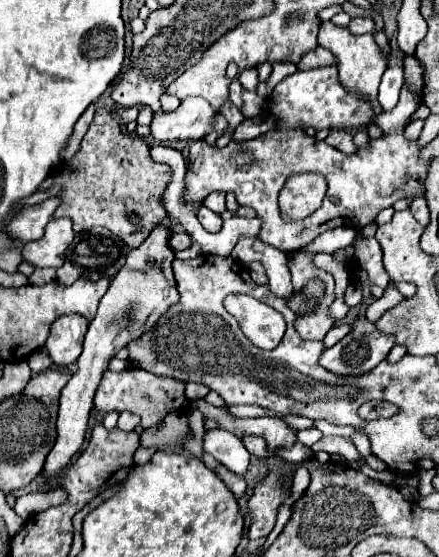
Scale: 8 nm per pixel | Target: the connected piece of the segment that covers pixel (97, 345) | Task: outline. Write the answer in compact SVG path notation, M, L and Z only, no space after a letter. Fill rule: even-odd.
M167 215L167 219L171 223L169 227L167 225L155 227L155 231L151 231L151 235L141 243L141 247L129 251L125 265L113 277L107 293L99 301L97 315L91 319L89 331L85 335L83 353L77 359L79 369L61 391L59 417L57 417L57 443L45 459L45 467L43 467L45 481L55 479L61 473L61 469L69 465L71 457L81 449L87 431L89 413L93 409L93 397L101 383L103 371L109 367L109 361L131 341L147 333L159 321L159 317L165 315L169 307L179 301L179 291L171 269L175 251L167 247L167 239L171 239L175 229L179 227L179 221L171 215Z

